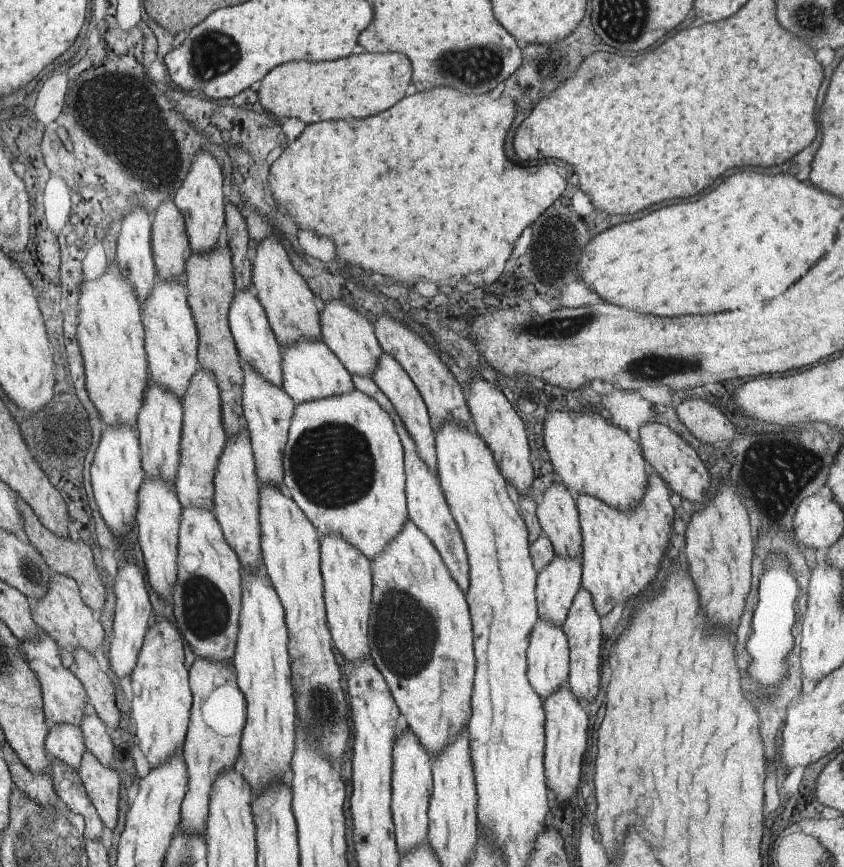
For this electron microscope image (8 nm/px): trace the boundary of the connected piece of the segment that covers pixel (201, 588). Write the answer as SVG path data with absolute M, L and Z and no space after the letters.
M182 507L179 526L179 550L177 551L176 583L172 588L173 618L177 628L181 628L181 636L185 637L195 658L205 659L217 663L229 662L232 666L232 658L235 655L236 640L239 634L239 602L242 582L239 582L239 561L233 548L229 546L220 524L205 509Z

